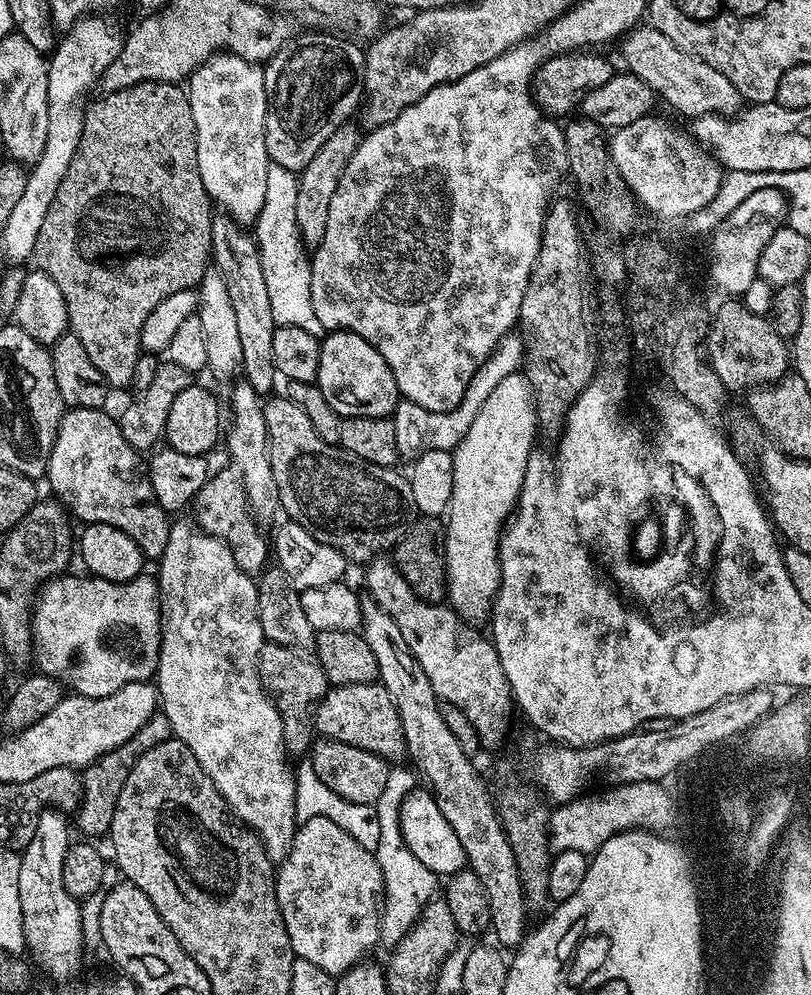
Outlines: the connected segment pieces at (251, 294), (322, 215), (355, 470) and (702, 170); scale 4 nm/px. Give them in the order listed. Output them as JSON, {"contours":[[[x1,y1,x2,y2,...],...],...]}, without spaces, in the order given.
{"contours":[[[227,214,213,215,210,260,215,271,225,280,231,305,234,306,239,342,242,345,240,372,243,379,256,393,271,393,271,388,275,386,276,380,278,381,274,366,274,330,278,325,270,311,270,294,266,291,266,277,262,274,260,248,253,233]],[[349,122,334,130,334,134,326,138,322,150,318,150,314,158,310,158,310,166,306,166,298,174,298,230,300,237,304,239,305,249,315,250,326,234,326,221,330,214,330,201,334,198,334,190,338,190,340,176,362,139,361,129,356,129,354,125,355,123]],[[273,395,273,400,265,399,264,421,268,431,268,454,270,470,274,470,274,482,278,482,278,504,287,519,301,524,318,542,334,546,344,555,345,561,352,560,360,566,369,560,395,549,396,543,408,532,408,526,414,516,412,491,408,485,407,475,396,473,395,467,383,468,366,462,344,448,328,444,318,438,318,430,310,426,310,418,299,406,294,406,287,395]],[[649,114,638,118,638,122,630,122,630,126,615,129,611,133,612,140,610,138,607,141,612,164,620,171,625,188,643,211,645,208,646,211,653,212,660,220,690,217,718,194,722,177,721,165,711,151,705,150,687,131,684,132,671,128,666,121,659,120,656,114]]]}

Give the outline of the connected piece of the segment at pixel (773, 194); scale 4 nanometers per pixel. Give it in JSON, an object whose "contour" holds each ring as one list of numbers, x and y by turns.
{"contour":[[778,188,758,190,734,212,722,220,709,235,708,272,711,285,720,285,721,293,736,298,758,278,757,262,760,252,780,227,783,227,789,210,787,195]]}

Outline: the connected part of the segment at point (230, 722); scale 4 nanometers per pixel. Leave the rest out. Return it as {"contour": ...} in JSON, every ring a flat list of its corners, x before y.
{"contour":[[177,519,170,530,170,539,166,542,166,550,162,553,158,561,160,576,158,575,158,595,162,601,162,631,159,633,160,641,160,661,156,664,156,674,154,685,158,693,158,704,162,709,162,714,170,722,172,735,177,740,181,740,198,758,202,770,214,782,214,786,222,794,222,798,228,803,233,816,244,825,251,828,260,841,264,843,266,854,272,859,273,865,278,866,290,854,292,839,298,827,296,811,294,810,294,790,296,789,296,778,293,765,288,765,290,753,284,746,284,735,282,734,282,718,280,711,276,708,276,703,272,697,265,692,260,681,260,651,265,644,262,632,262,622,259,621,259,590,257,581,249,573,240,569,239,562,234,558,232,547,226,542,219,540,217,536,211,536,208,532,202,532,196,527,191,519]]}

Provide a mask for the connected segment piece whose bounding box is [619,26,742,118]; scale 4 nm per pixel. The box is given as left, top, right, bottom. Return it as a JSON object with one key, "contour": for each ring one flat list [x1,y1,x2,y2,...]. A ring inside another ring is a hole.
{"contour":[[637,26,619,41,620,56,629,73,637,76,657,97,660,96,676,112,687,118,698,116,734,116,741,111,742,97,739,90,726,78,726,74,714,70,696,56,686,54,666,34,654,30,651,26]]}

